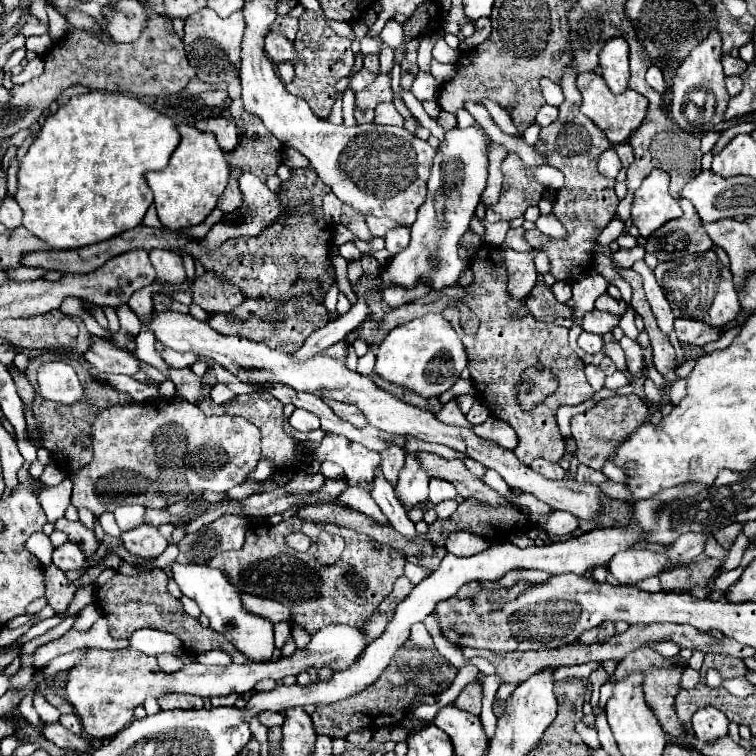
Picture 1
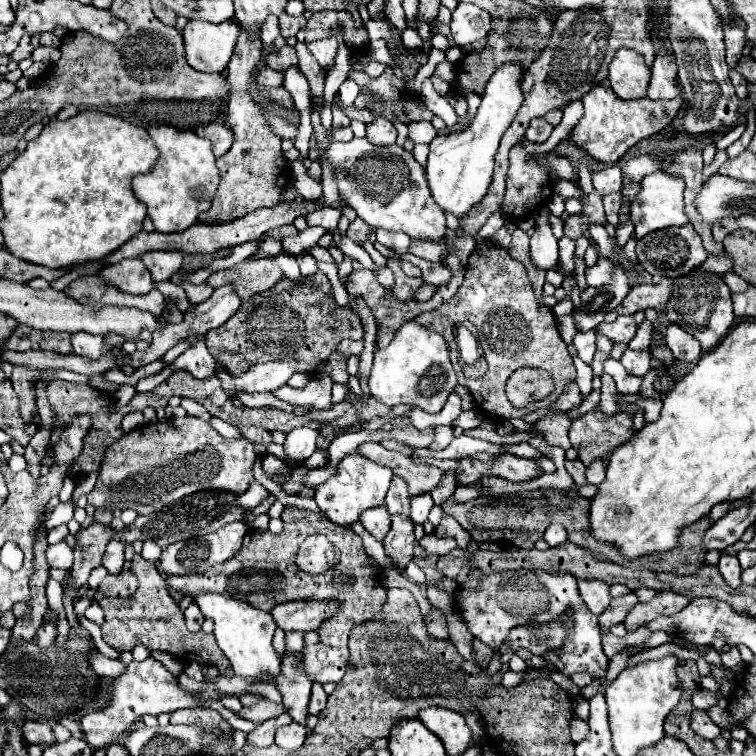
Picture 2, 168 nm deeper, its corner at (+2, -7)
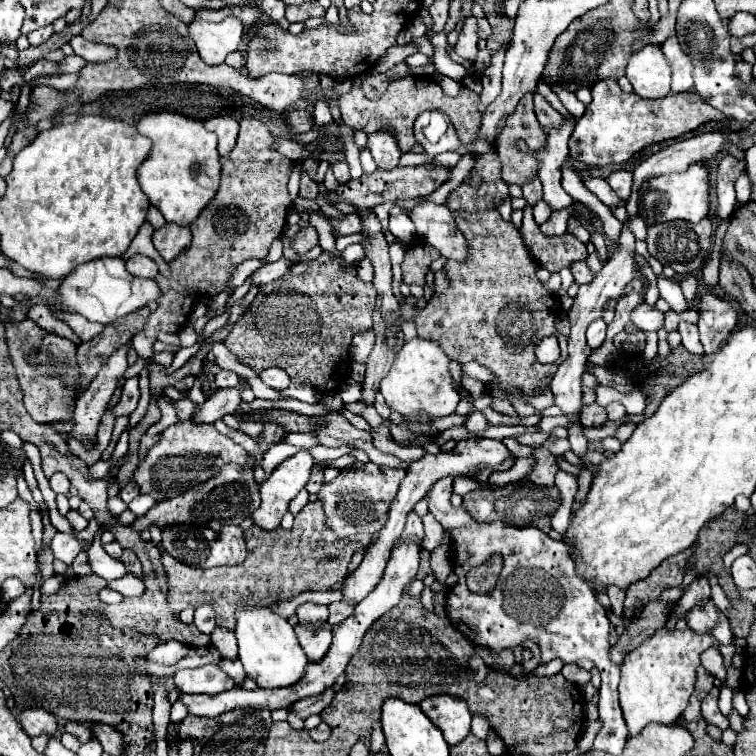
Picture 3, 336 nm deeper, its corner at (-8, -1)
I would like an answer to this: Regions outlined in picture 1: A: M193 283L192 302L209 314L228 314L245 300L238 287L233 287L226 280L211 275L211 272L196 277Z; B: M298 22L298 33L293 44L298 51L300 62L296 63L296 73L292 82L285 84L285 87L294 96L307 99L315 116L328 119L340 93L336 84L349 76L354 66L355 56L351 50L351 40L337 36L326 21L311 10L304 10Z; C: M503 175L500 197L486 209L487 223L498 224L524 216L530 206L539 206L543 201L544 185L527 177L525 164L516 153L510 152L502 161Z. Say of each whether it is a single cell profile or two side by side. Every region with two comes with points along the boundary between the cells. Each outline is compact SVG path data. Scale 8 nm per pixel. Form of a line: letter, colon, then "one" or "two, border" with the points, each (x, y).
A: one
B: one
C: one

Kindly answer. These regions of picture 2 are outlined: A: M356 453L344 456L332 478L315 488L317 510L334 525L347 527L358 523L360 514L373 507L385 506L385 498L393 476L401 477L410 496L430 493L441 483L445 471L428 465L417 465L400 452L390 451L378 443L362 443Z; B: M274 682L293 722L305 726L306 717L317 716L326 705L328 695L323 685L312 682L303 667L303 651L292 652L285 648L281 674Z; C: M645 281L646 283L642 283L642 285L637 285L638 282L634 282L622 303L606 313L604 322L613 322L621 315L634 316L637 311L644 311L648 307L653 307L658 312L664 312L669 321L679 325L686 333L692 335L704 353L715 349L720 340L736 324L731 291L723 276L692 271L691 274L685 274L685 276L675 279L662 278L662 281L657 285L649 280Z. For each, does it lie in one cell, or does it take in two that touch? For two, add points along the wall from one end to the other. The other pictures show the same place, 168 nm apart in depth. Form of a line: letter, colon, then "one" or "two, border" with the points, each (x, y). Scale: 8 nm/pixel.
A: two, border (356, 452), (365, 458), (378, 462), (382, 466), (387, 466), (393, 475)
B: two, border (313, 682), (306, 707), (308, 714)
C: two, border (674, 279), (672, 294), (662, 311)

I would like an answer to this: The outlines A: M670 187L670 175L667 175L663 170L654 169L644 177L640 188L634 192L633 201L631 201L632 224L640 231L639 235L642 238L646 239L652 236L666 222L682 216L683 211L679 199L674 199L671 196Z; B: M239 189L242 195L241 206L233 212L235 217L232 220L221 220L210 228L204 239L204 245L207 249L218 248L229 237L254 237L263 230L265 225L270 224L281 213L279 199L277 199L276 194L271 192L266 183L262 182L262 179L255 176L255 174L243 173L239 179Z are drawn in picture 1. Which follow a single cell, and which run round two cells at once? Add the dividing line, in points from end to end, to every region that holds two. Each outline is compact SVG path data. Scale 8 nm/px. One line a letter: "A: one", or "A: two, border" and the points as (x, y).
A: one
B: one

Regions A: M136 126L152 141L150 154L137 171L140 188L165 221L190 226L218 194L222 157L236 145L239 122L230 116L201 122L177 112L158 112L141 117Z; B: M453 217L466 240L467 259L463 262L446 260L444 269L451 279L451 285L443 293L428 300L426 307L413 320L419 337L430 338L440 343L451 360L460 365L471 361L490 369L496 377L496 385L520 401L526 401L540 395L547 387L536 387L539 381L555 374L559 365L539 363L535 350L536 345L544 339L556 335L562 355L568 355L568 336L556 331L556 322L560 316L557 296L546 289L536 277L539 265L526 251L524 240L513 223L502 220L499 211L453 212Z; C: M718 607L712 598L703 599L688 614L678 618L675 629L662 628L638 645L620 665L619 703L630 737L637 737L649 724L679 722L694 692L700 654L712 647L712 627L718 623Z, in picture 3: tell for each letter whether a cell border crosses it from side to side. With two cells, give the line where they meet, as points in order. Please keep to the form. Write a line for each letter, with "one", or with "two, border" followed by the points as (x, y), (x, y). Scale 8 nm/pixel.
A: two, border (203, 122), (202, 124), (216, 135), (216, 150), (221, 157)
B: one
C: two, border (685, 615), (685, 622), (696, 632), (711, 632)

